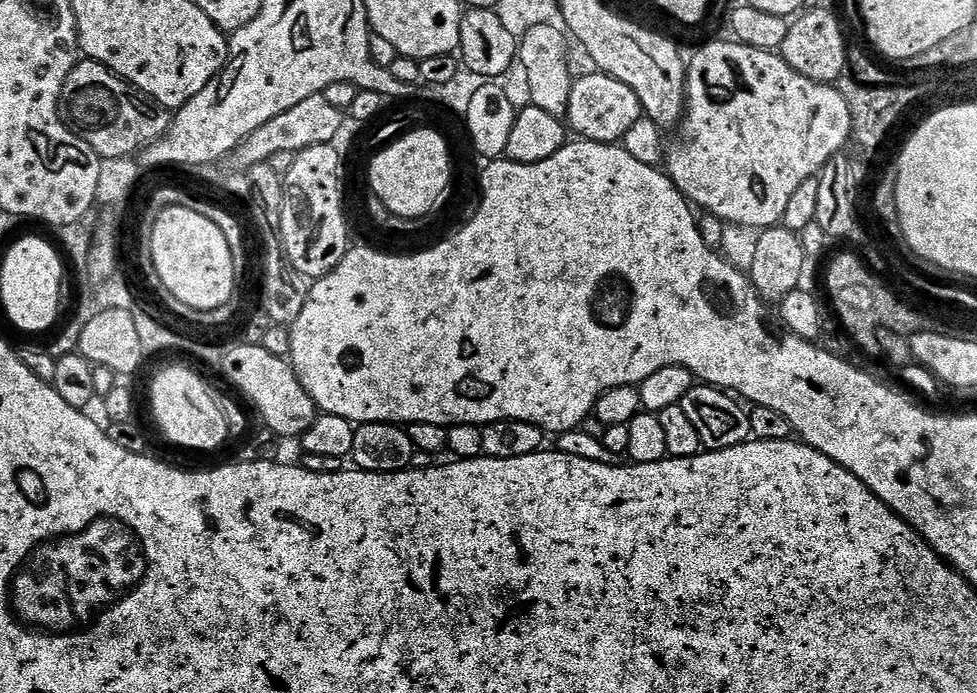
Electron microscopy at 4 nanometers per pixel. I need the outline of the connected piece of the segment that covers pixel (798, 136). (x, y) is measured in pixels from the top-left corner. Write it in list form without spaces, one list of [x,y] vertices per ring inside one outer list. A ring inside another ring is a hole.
[[[735,39],[716,40],[705,48],[700,48],[687,61],[687,80],[685,94],[687,104],[684,107],[683,119],[678,124],[680,137],[666,148],[666,174],[672,180],[685,200],[691,202],[697,209],[705,208],[712,216],[717,216],[720,222],[727,224],[741,224],[742,227],[756,227],[760,229],[775,228],[781,223],[786,214],[786,205],[794,195],[794,190],[802,186],[802,182],[819,177],[820,172],[830,162],[830,158],[841,155],[852,139],[852,115],[850,106],[846,106],[846,98],[842,98],[839,87],[830,84],[819,84],[794,70],[776,52],[754,50],[745,44],[736,43]]]

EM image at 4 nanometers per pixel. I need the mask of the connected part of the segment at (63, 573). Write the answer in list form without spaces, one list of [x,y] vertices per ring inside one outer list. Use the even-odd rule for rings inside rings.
[[[110,512],[110,514],[100,514],[100,524],[96,524],[84,538],[76,538],[76,540],[58,544],[58,546],[54,546],[50,550],[44,550],[38,556],[38,560],[34,562],[34,566],[32,566],[32,570],[28,574],[40,574],[40,582],[38,582],[38,576],[36,576],[36,580],[34,580],[36,582],[36,590],[32,592],[32,576],[30,578],[24,576],[22,580],[18,580],[18,608],[20,608],[20,612],[26,618],[30,618],[30,620],[42,622],[40,616],[42,616],[44,610],[46,612],[50,612],[50,610],[58,612],[58,608],[70,606],[72,620],[66,620],[60,626],[60,628],[66,628],[66,626],[74,624],[76,618],[88,616],[88,612],[92,608],[96,608],[96,606],[112,600],[126,586],[130,586],[142,574],[142,558],[138,556],[138,552],[136,552],[136,548],[134,548],[134,544],[130,540],[130,536],[122,530],[122,518]],[[64,580],[68,580],[68,602],[64,598]],[[26,584],[28,584],[30,590],[26,590]],[[86,588],[92,588],[92,590],[94,588],[102,588],[106,594],[104,594],[102,602],[92,604],[86,610],[84,608],[80,610],[80,608],[76,608],[76,602],[80,598],[80,596],[76,596],[76,592],[78,590],[86,592]]]

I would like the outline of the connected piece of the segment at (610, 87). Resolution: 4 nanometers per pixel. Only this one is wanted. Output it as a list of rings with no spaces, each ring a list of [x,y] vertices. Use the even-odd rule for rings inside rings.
[[[592,70],[589,76],[577,75],[572,82],[570,102],[566,124],[576,131],[581,140],[593,140],[599,144],[614,144],[623,141],[630,126],[642,115],[638,95],[620,82],[618,78],[610,77],[602,71]]]

